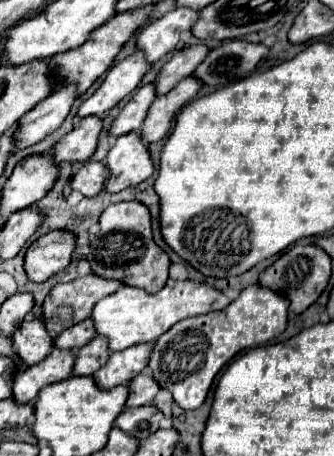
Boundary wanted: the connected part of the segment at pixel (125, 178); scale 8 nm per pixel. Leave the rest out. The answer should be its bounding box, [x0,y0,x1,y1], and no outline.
[103,132,153,192]

